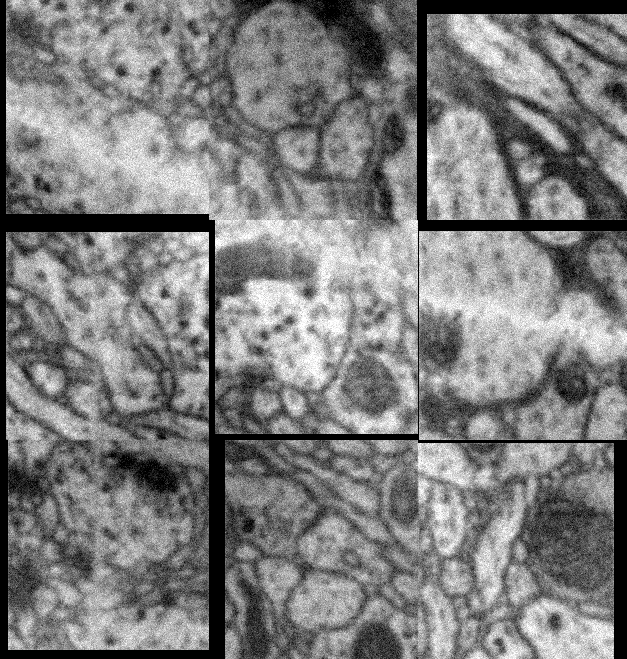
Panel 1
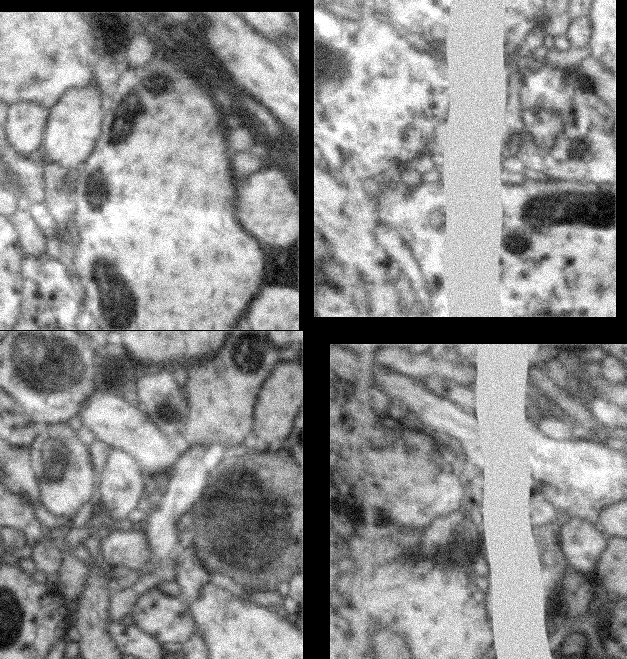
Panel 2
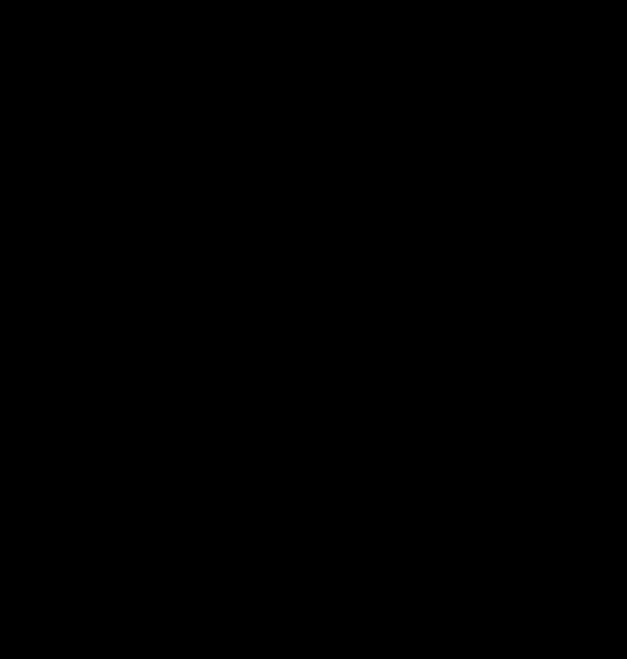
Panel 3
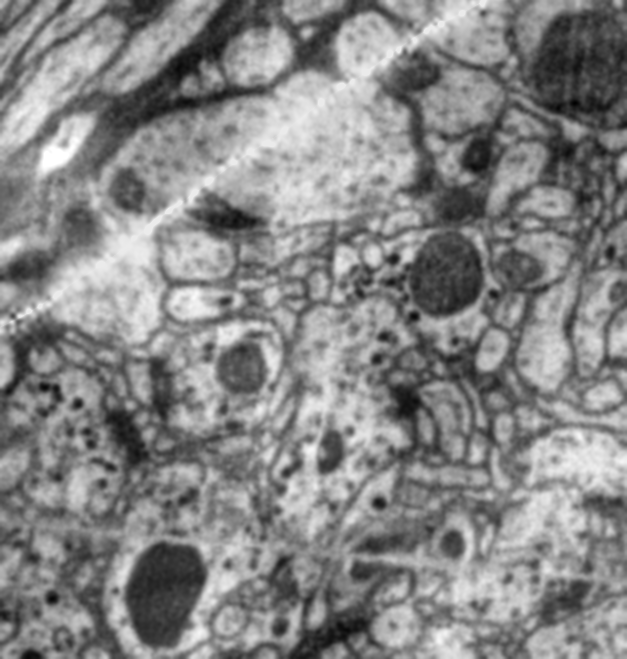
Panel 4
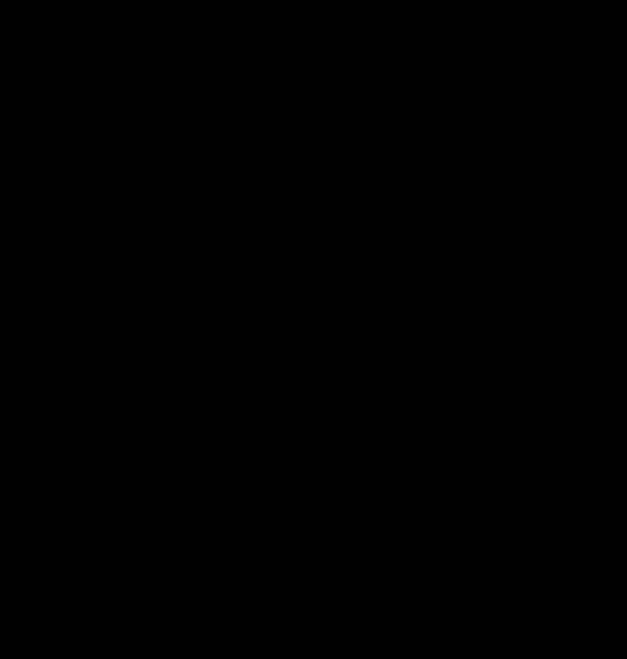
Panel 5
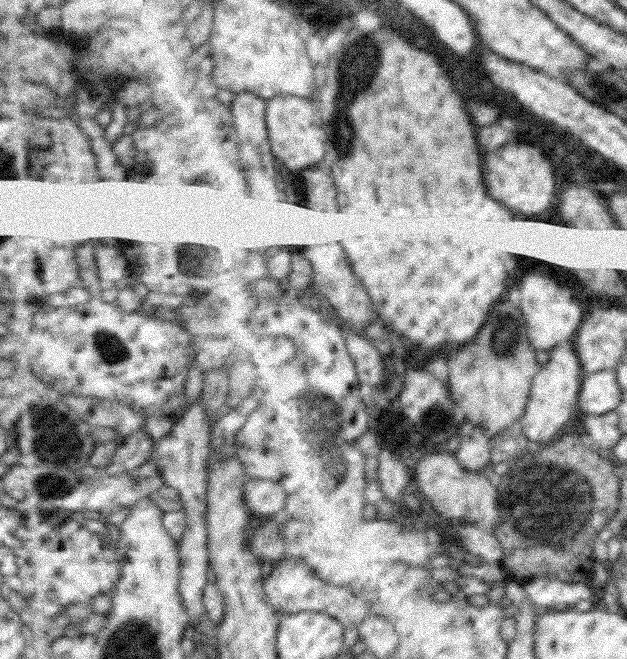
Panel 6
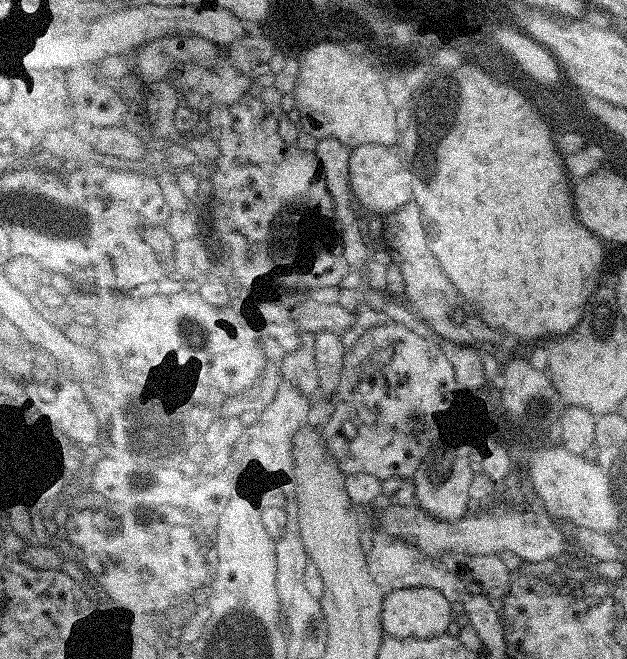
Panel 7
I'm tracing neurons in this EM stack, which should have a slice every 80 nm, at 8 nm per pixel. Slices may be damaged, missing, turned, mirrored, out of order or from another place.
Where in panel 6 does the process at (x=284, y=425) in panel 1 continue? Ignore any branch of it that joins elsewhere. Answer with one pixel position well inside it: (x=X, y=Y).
(x=264, y=498)

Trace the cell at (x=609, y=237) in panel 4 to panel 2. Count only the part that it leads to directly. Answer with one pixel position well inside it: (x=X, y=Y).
(x=75, y=573)

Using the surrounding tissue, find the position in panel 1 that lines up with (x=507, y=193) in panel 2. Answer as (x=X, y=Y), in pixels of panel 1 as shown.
(x=194, y=271)

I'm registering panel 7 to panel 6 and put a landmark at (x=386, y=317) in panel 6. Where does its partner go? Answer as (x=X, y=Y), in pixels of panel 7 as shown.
(x=480, y=327)

